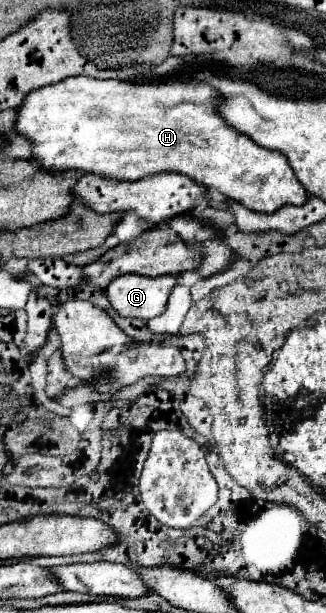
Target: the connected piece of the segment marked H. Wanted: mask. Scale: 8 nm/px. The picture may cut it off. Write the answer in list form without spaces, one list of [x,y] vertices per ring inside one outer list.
[[[74,76],[30,92],[24,98],[24,104],[18,108],[16,128],[32,142],[36,160],[52,172],[78,170],[134,182],[146,174],[174,170],[190,176],[194,182],[210,190],[220,190],[222,194],[256,212],[272,214],[288,204],[302,206],[310,196],[294,176],[288,158],[284,158],[280,152],[258,146],[250,136],[236,132],[230,124],[226,124],[226,120],[220,116],[222,104],[224,96],[216,88],[202,82],[170,80],[160,84],[130,84]]]

